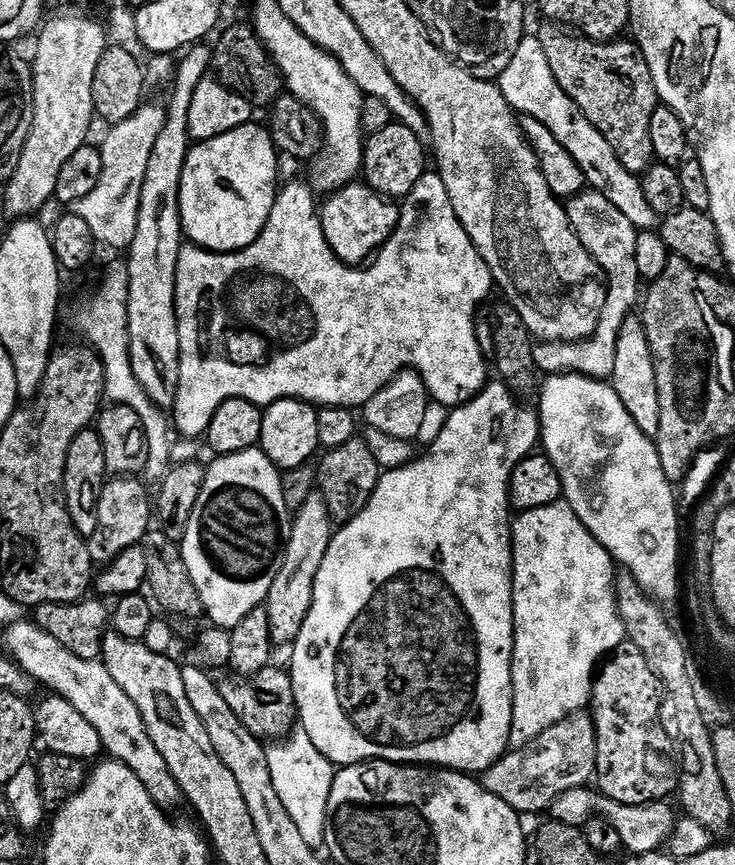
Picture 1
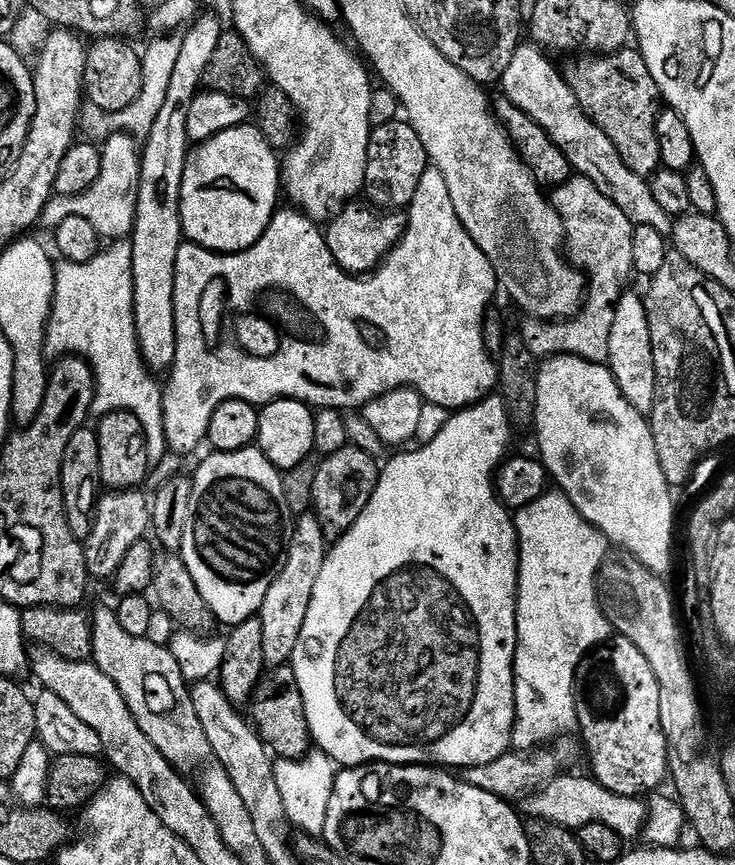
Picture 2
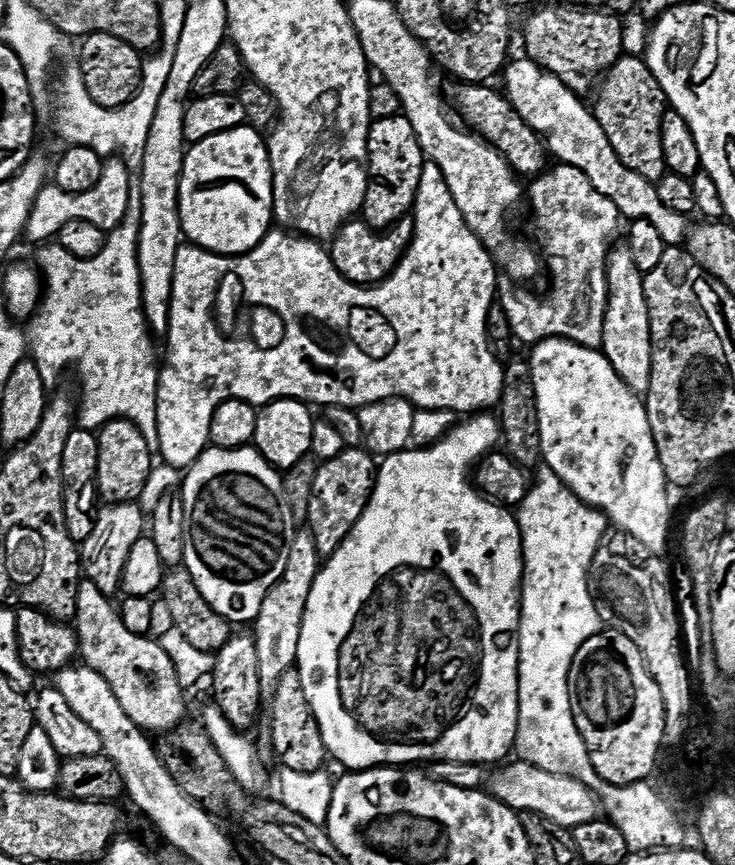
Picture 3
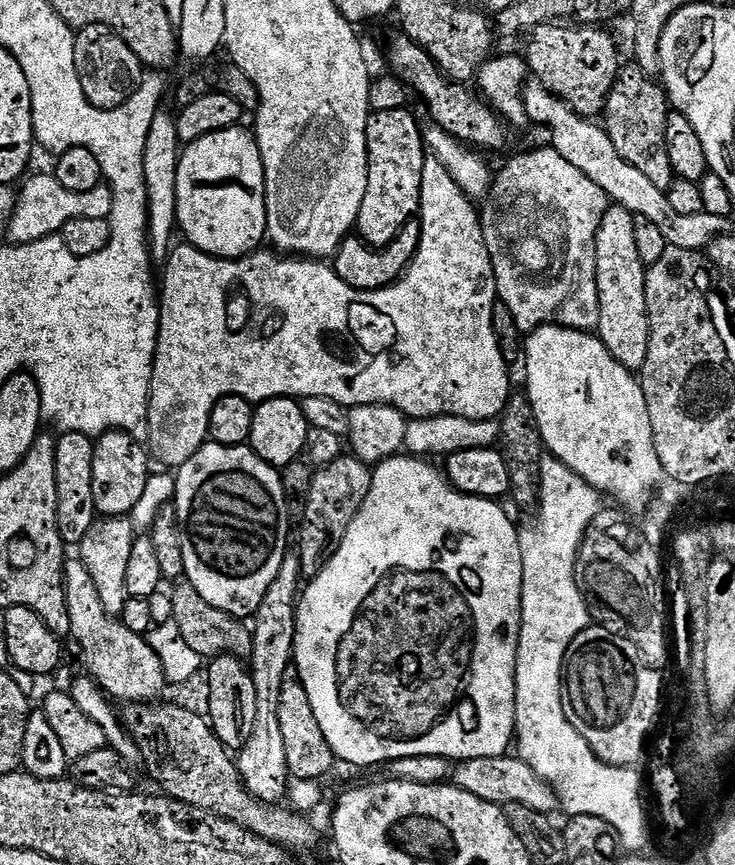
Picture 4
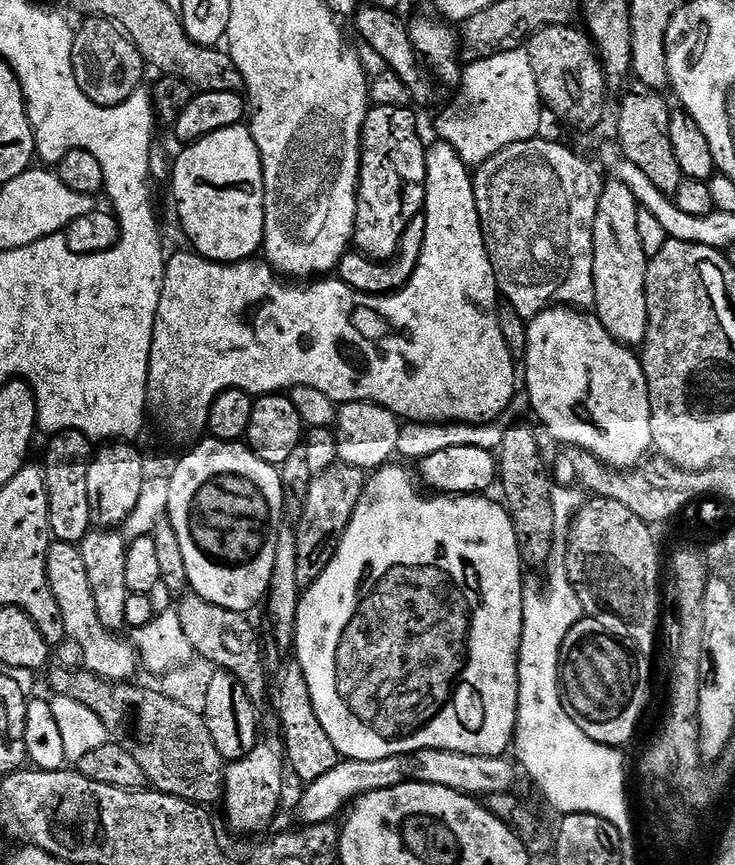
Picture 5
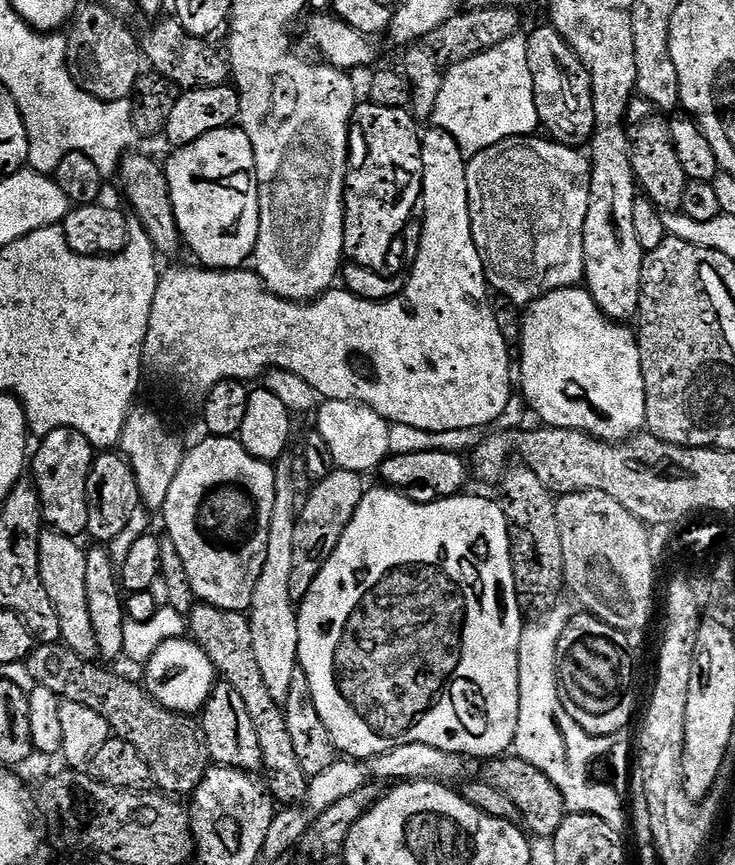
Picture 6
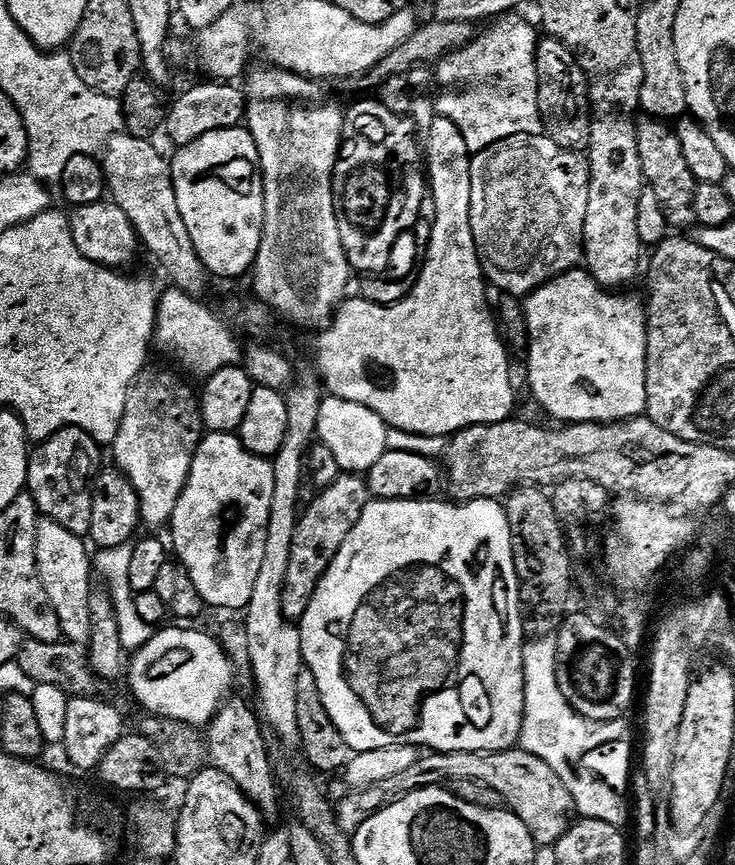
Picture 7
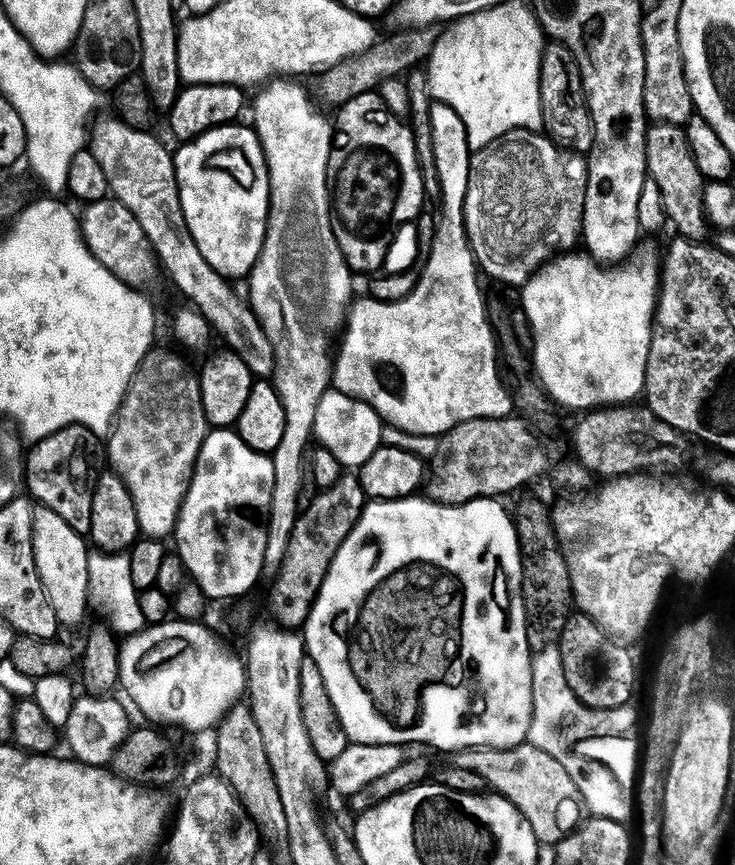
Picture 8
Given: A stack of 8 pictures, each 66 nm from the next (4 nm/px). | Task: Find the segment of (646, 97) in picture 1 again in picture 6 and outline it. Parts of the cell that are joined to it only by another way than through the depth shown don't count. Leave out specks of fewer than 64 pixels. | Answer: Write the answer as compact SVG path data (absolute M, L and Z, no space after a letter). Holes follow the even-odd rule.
M636 98L628 105L626 123L632 141L632 169L643 195L651 200L661 213L680 212L684 206L686 188L690 181L676 153L669 121L649 100Z

